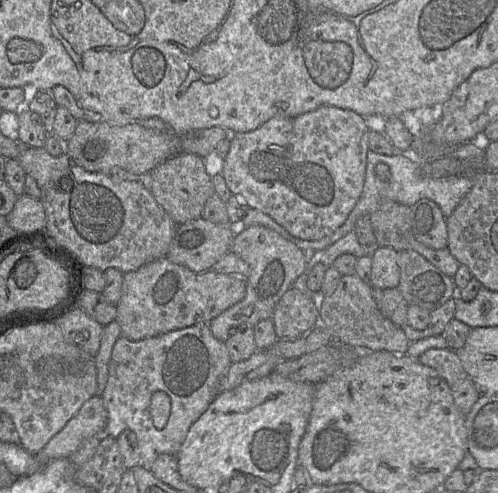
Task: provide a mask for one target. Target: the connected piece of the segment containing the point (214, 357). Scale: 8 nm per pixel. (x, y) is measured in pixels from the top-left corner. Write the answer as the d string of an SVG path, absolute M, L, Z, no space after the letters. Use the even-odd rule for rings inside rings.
M196 324L140 341L133 341L121 335L112 349L108 380L101 396L107 412L104 435L116 439L125 430L134 432L139 447L140 466L150 471L152 463L159 455L177 454L192 424L219 394L219 384L231 364L225 343L212 335L208 324ZM155 392L165 393L170 401L170 416L162 430L154 427L149 412L150 399Z

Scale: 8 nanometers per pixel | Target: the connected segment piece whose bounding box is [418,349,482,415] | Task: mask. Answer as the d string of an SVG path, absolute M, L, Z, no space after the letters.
M429 349L420 355L418 360L421 364L436 370L446 380L452 391L456 407L463 415L467 415L482 393L465 371L456 352L451 349Z

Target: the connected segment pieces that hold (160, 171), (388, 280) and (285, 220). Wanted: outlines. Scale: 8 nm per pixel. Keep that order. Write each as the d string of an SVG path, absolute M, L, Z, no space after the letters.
M181 153L167 159L149 172L146 183L156 202L177 225L200 218L206 201L215 194L204 160L195 154Z
M378 246L371 253L371 275L373 288L397 288L400 281L398 252L391 247Z
M323 106L297 117L274 117L255 130L249 132L230 133L231 146L229 153L223 161L221 174L231 193L239 197L247 207L260 210L267 214L294 237L303 240L320 240L332 234L347 220L363 191L367 153L369 151L369 132L370 129L367 127L363 116L352 110L333 106Z

